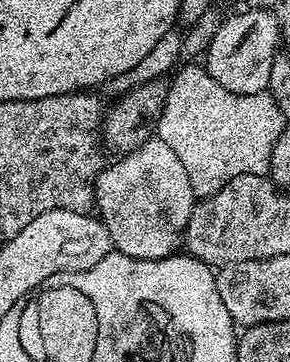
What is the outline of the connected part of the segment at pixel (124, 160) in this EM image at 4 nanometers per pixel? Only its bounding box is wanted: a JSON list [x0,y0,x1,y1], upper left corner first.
[94,137,197,259]

